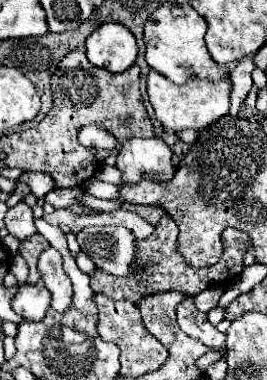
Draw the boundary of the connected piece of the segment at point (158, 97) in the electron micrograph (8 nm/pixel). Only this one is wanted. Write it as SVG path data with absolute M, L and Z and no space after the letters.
M149 72L147 76L147 94L155 110L155 118L163 124L165 132L171 134L179 134L187 128L201 132L207 126L221 120L229 112L229 92L231 92L229 80L225 80L225 84L209 84L207 80L189 80L189 84L177 86L165 80L165 76L157 76L157 72Z

